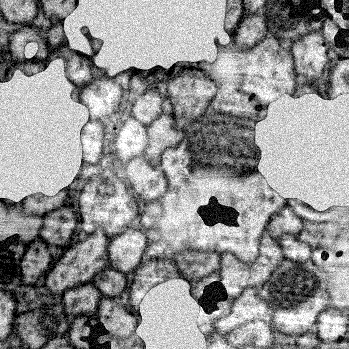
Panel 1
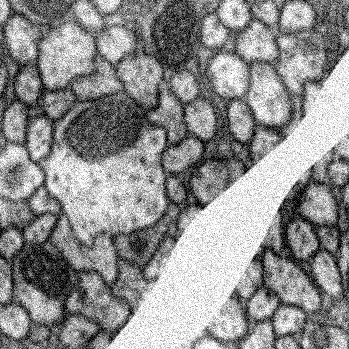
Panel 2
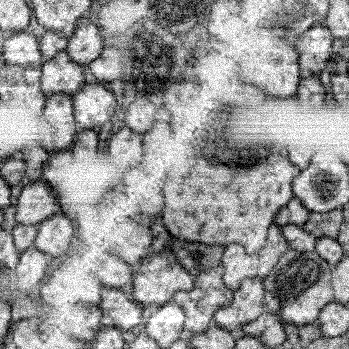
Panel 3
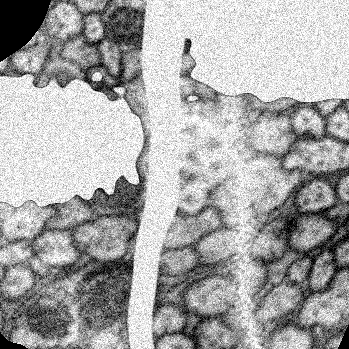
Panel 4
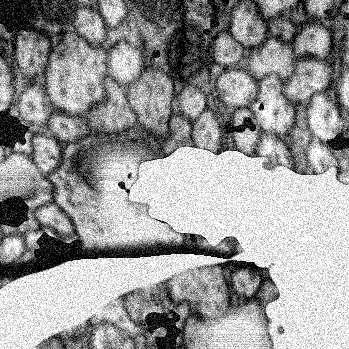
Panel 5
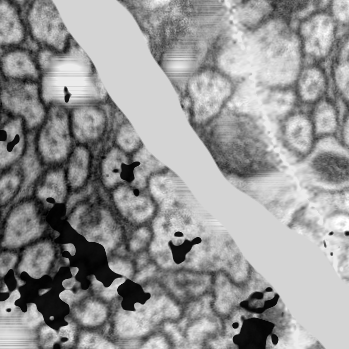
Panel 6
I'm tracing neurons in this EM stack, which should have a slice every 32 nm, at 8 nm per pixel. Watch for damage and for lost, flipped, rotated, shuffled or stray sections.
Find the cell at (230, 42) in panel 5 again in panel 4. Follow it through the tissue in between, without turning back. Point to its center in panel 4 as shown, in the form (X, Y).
(168, 318)

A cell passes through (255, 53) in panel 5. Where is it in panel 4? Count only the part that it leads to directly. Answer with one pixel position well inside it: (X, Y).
(215, 338)

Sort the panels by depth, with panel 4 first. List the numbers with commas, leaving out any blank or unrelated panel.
4, 2, 3, 6, 1, 5

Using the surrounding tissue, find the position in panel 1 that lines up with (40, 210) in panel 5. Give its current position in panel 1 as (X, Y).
(297, 220)

